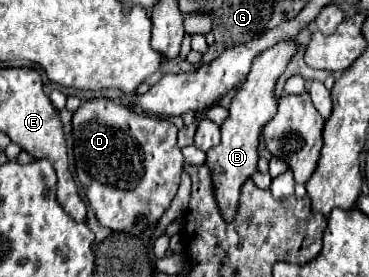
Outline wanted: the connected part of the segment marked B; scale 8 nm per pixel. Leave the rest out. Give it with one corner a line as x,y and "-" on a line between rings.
282,39
274,47
262,51
260,55
254,57
252,69
242,83
240,91
232,99
230,105
230,115
222,123
222,141
218,147
212,147
206,155
206,165
212,171
214,179
214,189
218,195
218,205
222,207
222,215
226,219
234,217
236,205
238,205
238,195
240,195
240,185
258,171
258,139
262,127
276,115
278,111
278,99
274,95
274,87
282,71
288,67
288,61
296,55
298,43
296,39

